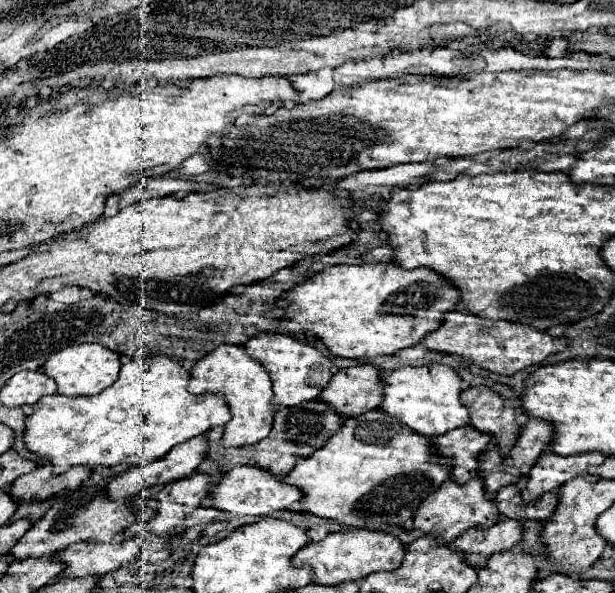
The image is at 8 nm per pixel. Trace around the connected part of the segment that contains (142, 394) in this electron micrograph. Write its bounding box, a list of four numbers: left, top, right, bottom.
[25,353,231,473]

